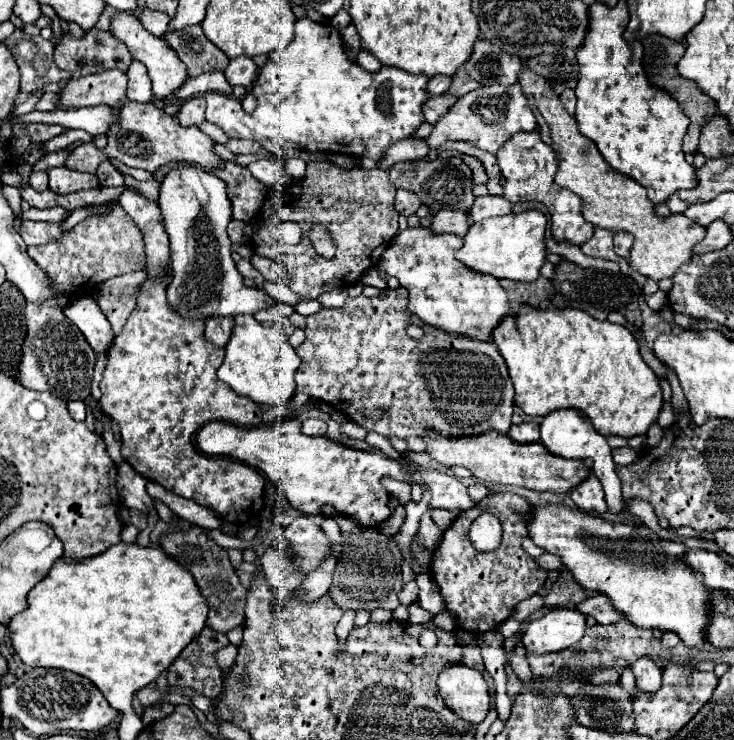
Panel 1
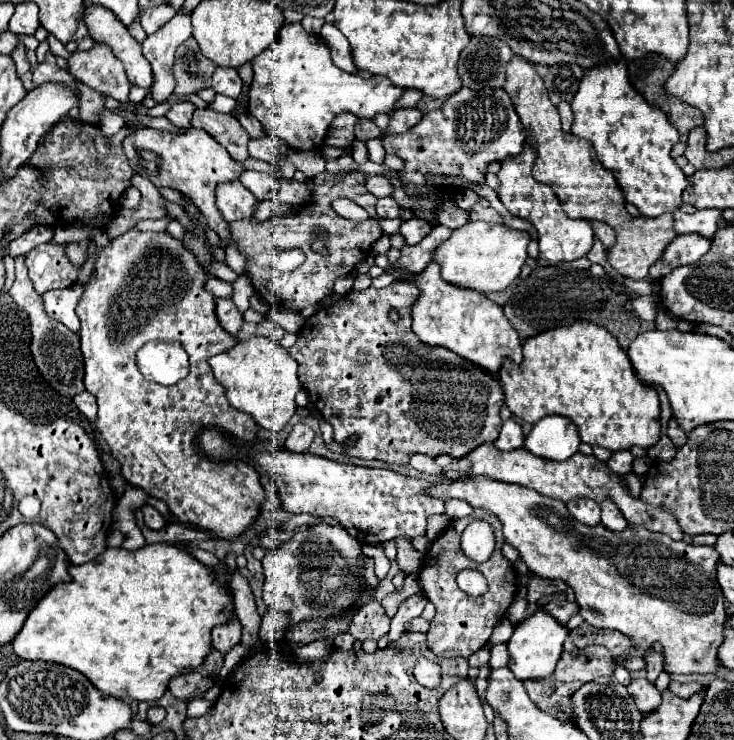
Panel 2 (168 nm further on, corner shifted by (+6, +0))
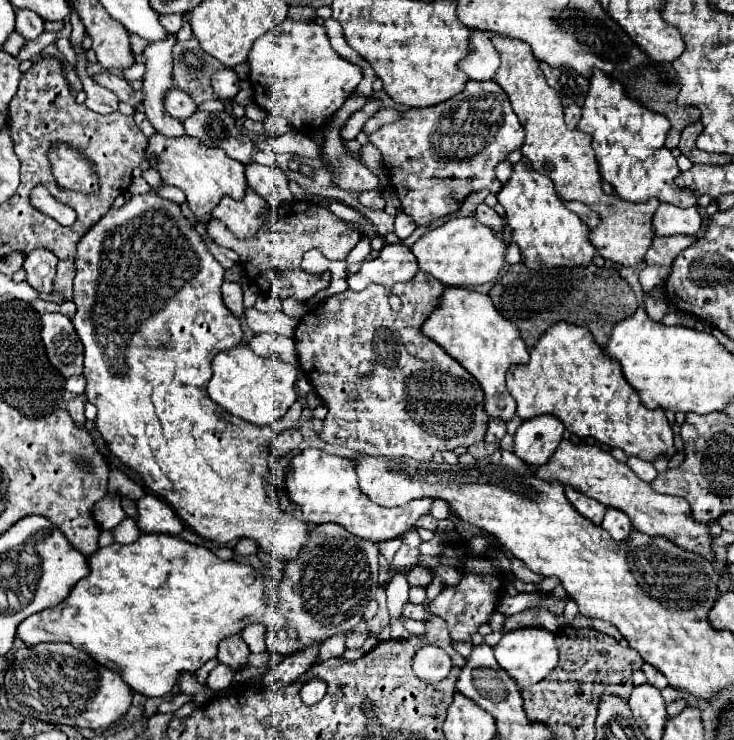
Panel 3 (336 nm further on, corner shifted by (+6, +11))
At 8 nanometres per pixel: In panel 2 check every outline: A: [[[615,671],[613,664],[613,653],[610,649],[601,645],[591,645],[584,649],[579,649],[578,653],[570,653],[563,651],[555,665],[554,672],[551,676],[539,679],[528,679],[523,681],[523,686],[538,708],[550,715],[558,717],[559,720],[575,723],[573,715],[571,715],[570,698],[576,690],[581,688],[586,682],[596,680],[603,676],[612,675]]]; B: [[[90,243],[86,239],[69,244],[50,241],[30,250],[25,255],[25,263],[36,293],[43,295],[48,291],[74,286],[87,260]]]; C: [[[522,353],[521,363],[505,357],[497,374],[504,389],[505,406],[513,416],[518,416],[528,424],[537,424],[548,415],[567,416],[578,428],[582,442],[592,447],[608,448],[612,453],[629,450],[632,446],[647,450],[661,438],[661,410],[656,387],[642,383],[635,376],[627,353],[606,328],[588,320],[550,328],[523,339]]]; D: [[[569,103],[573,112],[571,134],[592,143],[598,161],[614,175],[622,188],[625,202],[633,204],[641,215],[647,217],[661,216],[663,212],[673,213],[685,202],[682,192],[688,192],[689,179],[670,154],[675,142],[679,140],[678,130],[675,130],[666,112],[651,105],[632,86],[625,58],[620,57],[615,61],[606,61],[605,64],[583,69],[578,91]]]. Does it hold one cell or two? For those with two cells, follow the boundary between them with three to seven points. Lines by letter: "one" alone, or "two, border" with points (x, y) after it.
A: one
B: two, border (67, 244), (66, 255), (71, 261), (81, 265)
C: one
D: one

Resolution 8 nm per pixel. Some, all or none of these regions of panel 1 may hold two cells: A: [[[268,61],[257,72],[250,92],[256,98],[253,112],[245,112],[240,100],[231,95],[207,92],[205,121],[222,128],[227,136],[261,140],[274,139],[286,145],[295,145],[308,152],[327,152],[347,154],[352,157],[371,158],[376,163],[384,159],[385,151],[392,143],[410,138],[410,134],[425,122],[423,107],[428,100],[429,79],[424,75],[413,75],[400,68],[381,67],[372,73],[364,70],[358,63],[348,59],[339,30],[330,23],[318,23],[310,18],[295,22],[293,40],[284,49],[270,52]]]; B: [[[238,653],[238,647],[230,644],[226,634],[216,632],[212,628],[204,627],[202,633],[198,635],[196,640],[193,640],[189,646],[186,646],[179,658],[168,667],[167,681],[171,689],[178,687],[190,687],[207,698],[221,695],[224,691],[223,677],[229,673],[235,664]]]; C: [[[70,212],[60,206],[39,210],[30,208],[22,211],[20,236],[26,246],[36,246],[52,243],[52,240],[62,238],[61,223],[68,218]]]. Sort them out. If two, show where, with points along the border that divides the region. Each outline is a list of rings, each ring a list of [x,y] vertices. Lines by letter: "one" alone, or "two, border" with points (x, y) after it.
A: one
B: two, border (230, 644), (225, 645), (216, 654), (217, 665), (224, 673)
C: two, border (24, 219), (42, 220), (60, 223)

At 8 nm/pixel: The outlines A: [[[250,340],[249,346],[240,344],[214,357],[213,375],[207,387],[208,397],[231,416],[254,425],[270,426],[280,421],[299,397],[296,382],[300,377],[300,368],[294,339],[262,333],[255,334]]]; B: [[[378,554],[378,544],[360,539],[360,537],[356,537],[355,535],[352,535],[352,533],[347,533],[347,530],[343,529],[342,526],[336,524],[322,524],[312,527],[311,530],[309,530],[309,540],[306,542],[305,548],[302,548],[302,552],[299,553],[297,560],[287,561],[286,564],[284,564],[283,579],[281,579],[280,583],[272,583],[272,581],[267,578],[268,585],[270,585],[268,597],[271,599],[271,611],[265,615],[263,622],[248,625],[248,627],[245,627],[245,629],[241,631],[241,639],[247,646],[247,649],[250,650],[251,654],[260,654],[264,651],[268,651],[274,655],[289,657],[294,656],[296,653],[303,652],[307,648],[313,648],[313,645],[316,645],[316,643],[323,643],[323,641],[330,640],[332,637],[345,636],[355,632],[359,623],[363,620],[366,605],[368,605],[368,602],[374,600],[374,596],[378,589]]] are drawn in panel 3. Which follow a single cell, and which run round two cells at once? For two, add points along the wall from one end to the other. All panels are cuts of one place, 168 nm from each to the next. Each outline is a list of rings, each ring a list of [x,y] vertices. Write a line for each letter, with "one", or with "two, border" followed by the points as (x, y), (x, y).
A: two, border (249, 345), (257, 354), (280, 361), (297, 363)
B: two, border (263, 621), (265, 626), (264, 645), (267, 650)

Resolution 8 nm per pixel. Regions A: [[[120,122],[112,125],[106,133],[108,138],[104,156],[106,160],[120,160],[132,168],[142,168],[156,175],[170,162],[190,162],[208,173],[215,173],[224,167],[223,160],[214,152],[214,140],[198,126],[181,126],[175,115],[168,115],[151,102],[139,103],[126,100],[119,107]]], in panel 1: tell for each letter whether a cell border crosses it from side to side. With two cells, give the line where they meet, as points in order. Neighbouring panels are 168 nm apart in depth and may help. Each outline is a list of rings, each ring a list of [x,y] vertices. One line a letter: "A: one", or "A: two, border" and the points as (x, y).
A: one

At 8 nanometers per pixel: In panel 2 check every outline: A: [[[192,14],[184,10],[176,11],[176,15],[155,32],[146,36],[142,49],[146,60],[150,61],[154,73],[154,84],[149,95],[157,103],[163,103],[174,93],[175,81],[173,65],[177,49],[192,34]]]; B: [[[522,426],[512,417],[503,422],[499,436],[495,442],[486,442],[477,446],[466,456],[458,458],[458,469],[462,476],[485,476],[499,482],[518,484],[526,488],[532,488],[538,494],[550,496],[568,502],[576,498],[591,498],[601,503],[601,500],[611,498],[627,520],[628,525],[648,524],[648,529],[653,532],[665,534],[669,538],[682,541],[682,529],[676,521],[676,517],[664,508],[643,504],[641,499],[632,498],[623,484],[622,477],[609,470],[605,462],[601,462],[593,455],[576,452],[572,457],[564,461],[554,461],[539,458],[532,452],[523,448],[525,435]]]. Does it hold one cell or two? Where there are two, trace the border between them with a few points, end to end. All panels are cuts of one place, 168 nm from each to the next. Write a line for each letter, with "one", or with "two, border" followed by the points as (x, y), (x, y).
A: one
B: two, border (494, 442), (499, 449), (503, 450), (522, 447)

